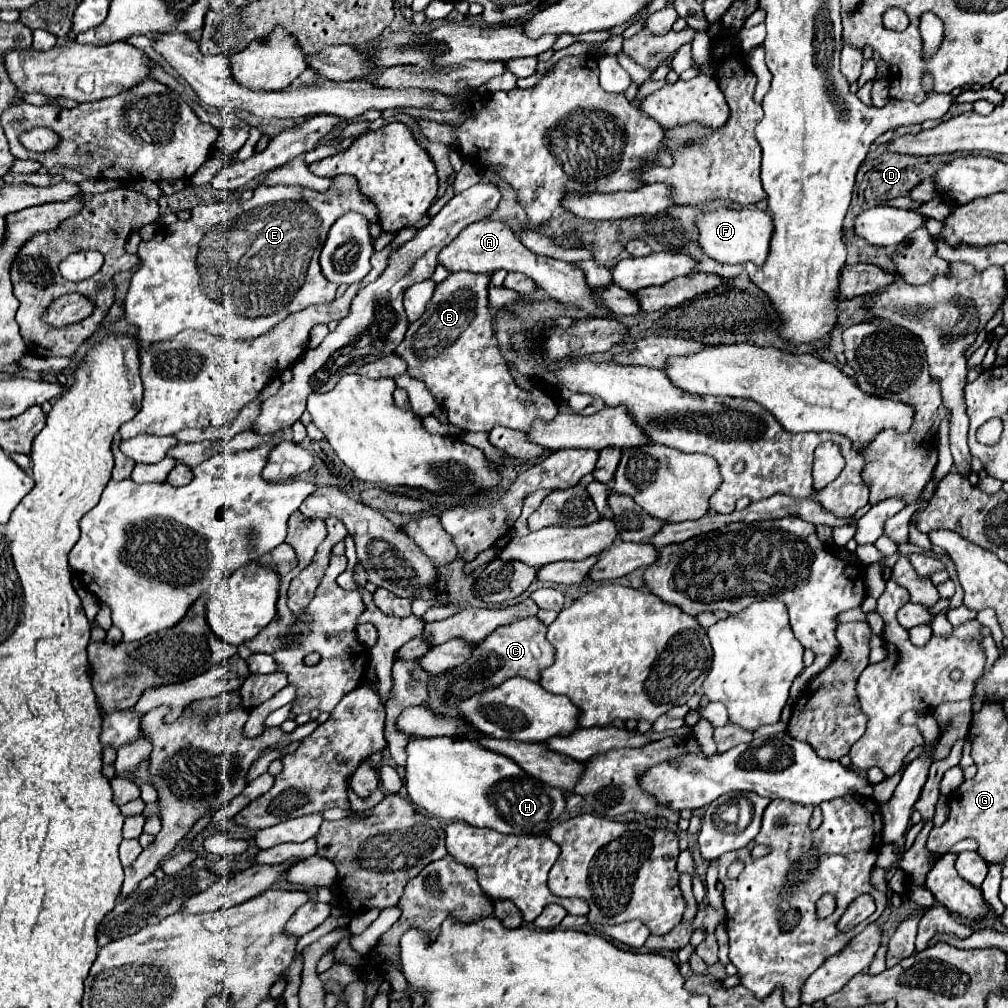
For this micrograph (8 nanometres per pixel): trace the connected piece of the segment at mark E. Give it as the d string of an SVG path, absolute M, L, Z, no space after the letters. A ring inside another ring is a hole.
M341 174L331 178L331 182L333 184L331 190L327 190L327 194L319 194L315 190L301 188L301 186L283 186L283 184L259 186L255 188L251 200L196 206L191 210L191 217L188 220L177 220L175 224L157 232L151 240L141 240L137 250L141 268L133 274L125 296L125 316L137 338L145 344L153 344L165 338L173 338L185 328L207 330L209 334L215 336L231 334L237 340L257 338L293 312L299 312L313 304L331 302L335 298L337 284L325 280L319 266L319 254L329 234L329 226L335 222L335 218L339 218L347 210L361 212L365 218L369 218L369 222L379 222L375 204L365 194L361 194L359 184L355 182L353 176ZM237 218L239 218L239 228L243 230L241 232L243 238L239 238L239 230L231 230L229 226Z

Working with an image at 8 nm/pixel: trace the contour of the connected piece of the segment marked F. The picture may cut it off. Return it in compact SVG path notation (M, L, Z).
M719 208L713 212L703 212L695 218L695 226L699 232L699 246L707 256L725 264L743 264L747 260L757 266L763 264L769 252L769 238L773 234L773 222L767 212L761 210L733 210Z

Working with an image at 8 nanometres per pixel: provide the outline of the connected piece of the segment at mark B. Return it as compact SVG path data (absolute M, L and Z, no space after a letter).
M455 272L449 274L445 282L441 282L427 306L425 314L409 324L405 340L395 348L395 354L403 358L409 366L409 376L423 380L427 390L433 394L435 402L447 410L447 418L451 424L459 426L467 432L491 432L497 424L513 430L527 432L535 418L551 420L557 414L557 404L553 396L541 388L523 390L515 384L503 356L499 352L499 342L495 340L495 332L491 328L491 312L487 300L487 284L491 274L473 274L473 272Z

